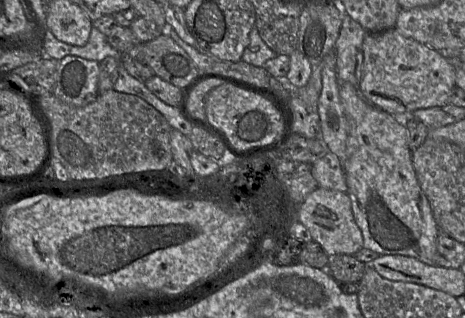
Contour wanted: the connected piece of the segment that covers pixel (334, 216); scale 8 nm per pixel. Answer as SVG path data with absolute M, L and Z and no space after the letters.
M317 187L305 200L295 207L292 219L302 223L328 256L337 254L354 255L363 248L363 236L352 212L347 192Z

